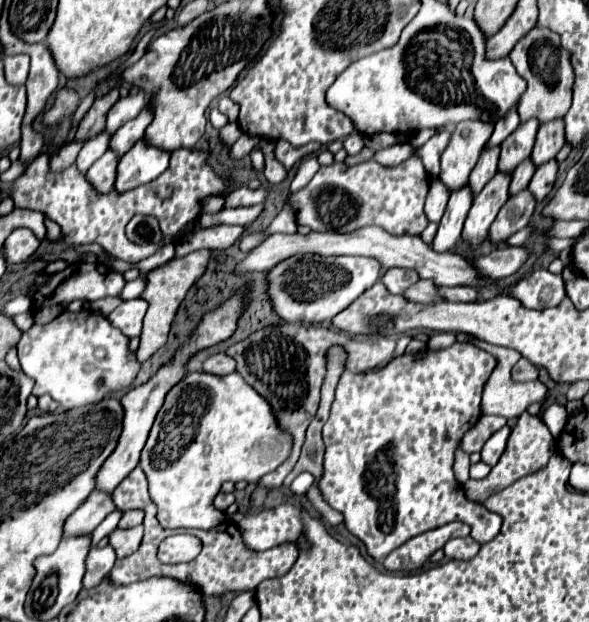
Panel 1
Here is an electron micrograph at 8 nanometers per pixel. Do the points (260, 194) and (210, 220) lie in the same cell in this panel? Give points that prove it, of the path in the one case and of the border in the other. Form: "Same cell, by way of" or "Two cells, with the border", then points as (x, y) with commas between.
Two cells, with the border (225, 207), (238, 208), (243, 206), (263, 204)

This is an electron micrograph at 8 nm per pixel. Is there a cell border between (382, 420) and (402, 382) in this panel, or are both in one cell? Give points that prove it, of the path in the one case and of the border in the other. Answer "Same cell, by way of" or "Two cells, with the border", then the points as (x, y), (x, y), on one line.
Same cell, by way of (402, 405)

